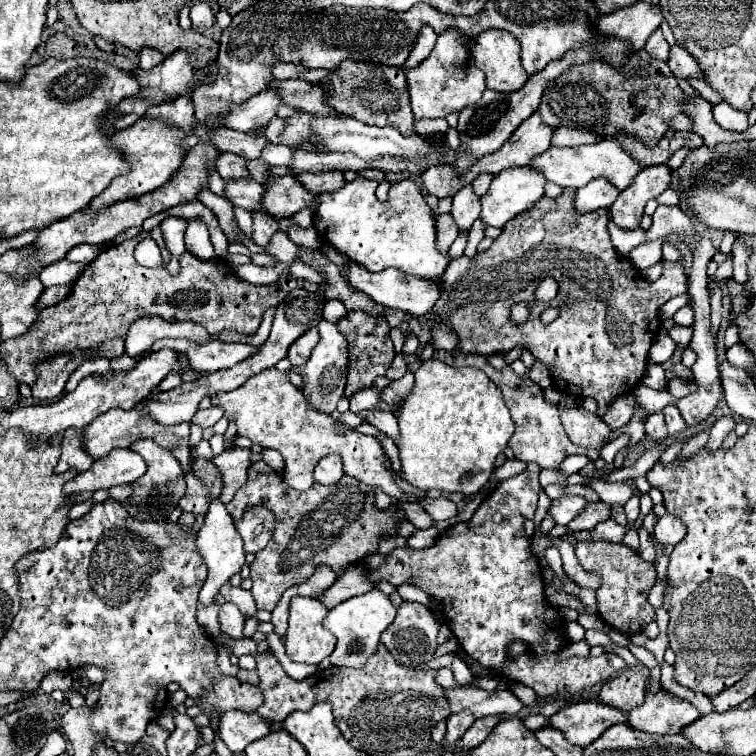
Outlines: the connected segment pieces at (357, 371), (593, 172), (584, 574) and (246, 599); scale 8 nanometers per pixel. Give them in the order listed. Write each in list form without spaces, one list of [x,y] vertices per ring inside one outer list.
[[[355,310],[355,312],[349,312],[345,320],[337,322],[337,326],[343,328],[343,334],[347,336],[347,342],[351,348],[351,368],[347,374],[347,388],[345,388],[345,396],[349,398],[359,388],[371,388],[377,376],[385,376],[385,372],[393,362],[395,350],[389,338],[391,328],[383,316],[371,316],[367,312]]]
[[[611,138],[591,144],[591,146],[575,146],[575,148],[551,146],[549,150],[531,158],[531,162],[527,166],[541,172],[545,176],[545,180],[549,180],[557,186],[563,186],[563,188],[581,188],[581,186],[589,184],[593,178],[607,178],[619,190],[625,190],[627,186],[631,186],[631,182],[635,180],[635,176],[641,170],[639,162],[633,160],[629,152],[623,152],[623,148],[619,148],[619,144]]]
[[[557,538],[557,540],[555,540],[555,546],[557,546],[559,552],[561,552],[565,574],[567,574],[577,586],[581,586],[581,588],[589,588],[589,590],[597,590],[597,588],[601,586],[599,574],[595,574],[595,572],[587,572],[587,570],[581,568],[581,564],[577,562],[577,556],[575,556],[575,548],[573,548],[567,540]]]
[[[227,582],[219,592],[223,594],[225,602],[233,602],[243,614],[253,616],[253,614],[257,612],[255,602],[253,602],[253,610],[251,610],[251,592],[249,592],[249,590],[243,590],[243,588],[239,588],[239,586],[235,588],[235,586],[231,586],[231,584]]]

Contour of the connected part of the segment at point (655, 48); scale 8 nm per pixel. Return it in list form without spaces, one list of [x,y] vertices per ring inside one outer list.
[[[657,28],[657,30],[649,36],[649,40],[647,40],[647,44],[645,44],[645,52],[647,52],[651,58],[655,58],[655,60],[667,60],[667,56],[669,56],[669,44],[667,44],[667,40],[663,38],[661,28]]]

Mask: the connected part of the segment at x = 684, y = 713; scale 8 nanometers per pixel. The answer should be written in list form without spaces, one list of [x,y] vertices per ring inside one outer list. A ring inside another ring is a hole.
[[[665,692],[647,694],[643,706],[633,708],[629,714],[629,724],[643,732],[653,734],[679,734],[685,726],[693,724],[701,714],[693,704]]]

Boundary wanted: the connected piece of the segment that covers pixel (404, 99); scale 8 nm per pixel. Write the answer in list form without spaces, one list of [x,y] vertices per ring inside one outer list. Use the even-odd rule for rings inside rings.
[[[345,58],[339,64],[339,68],[331,70],[325,76],[325,80],[319,82],[319,86],[323,90],[327,90],[327,104],[333,110],[337,110],[339,114],[351,116],[351,118],[365,122],[365,124],[393,126],[393,128],[399,128],[399,132],[403,132],[405,136],[415,134],[413,132],[415,118],[411,112],[405,68]]]

